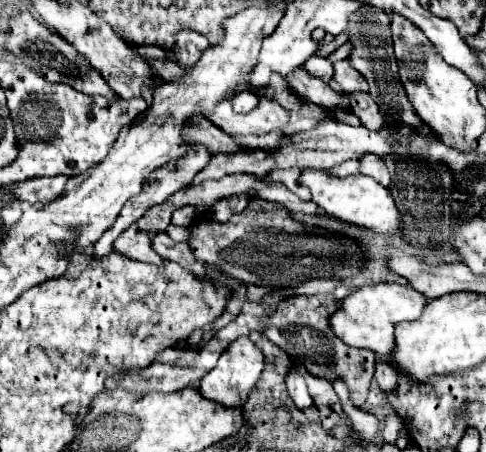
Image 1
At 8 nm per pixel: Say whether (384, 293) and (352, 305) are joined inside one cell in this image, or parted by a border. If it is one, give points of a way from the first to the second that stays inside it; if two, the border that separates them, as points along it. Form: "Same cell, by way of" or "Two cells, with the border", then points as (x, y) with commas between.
Same cell, by way of (355, 302)

